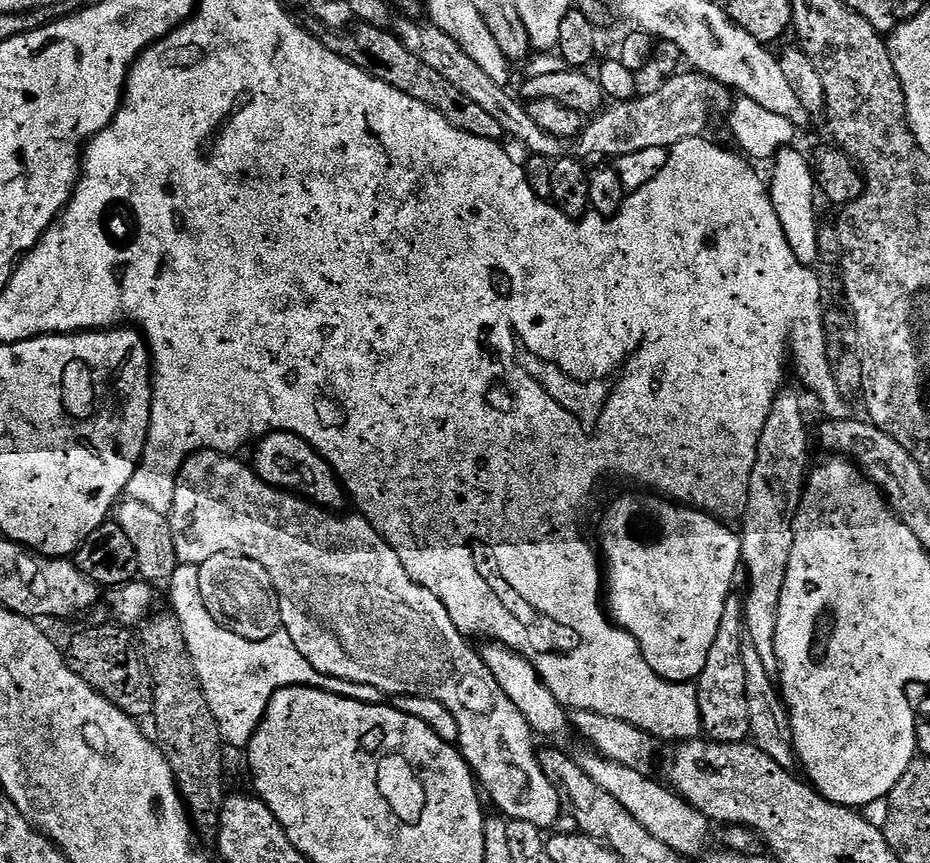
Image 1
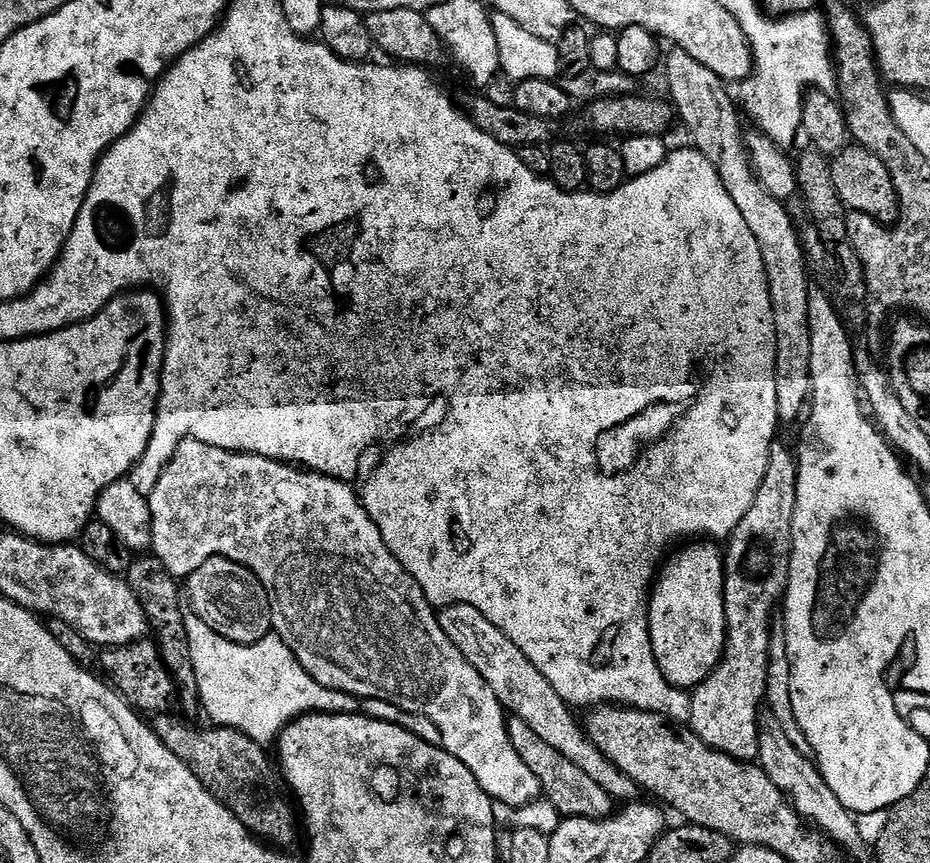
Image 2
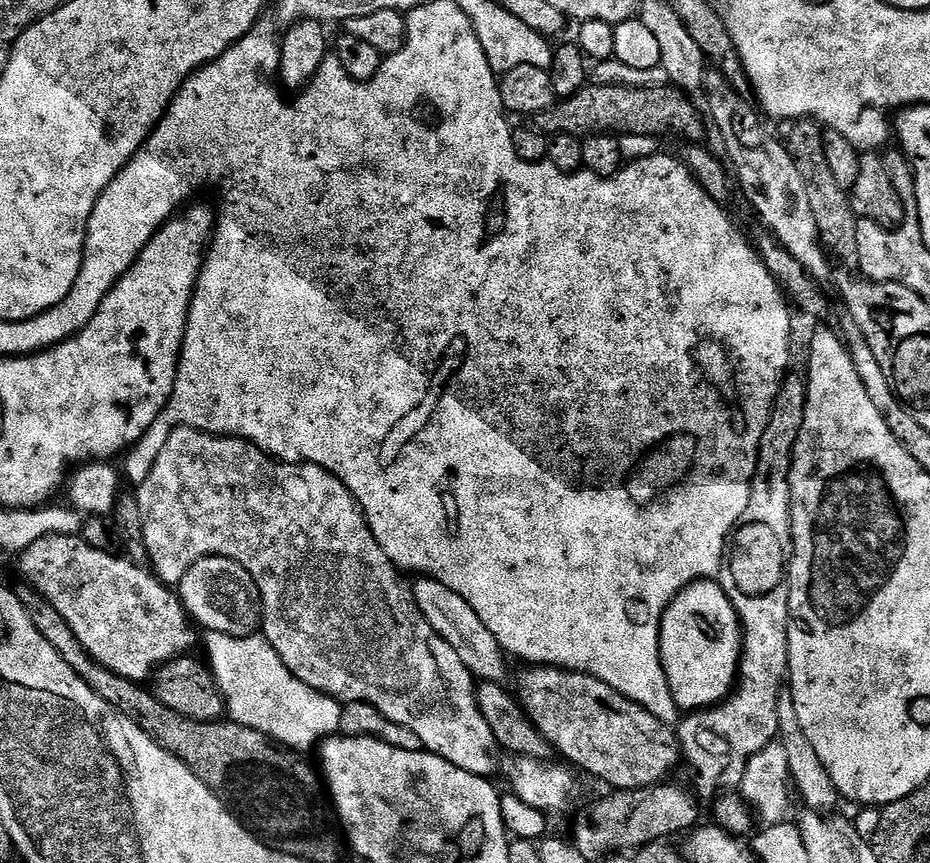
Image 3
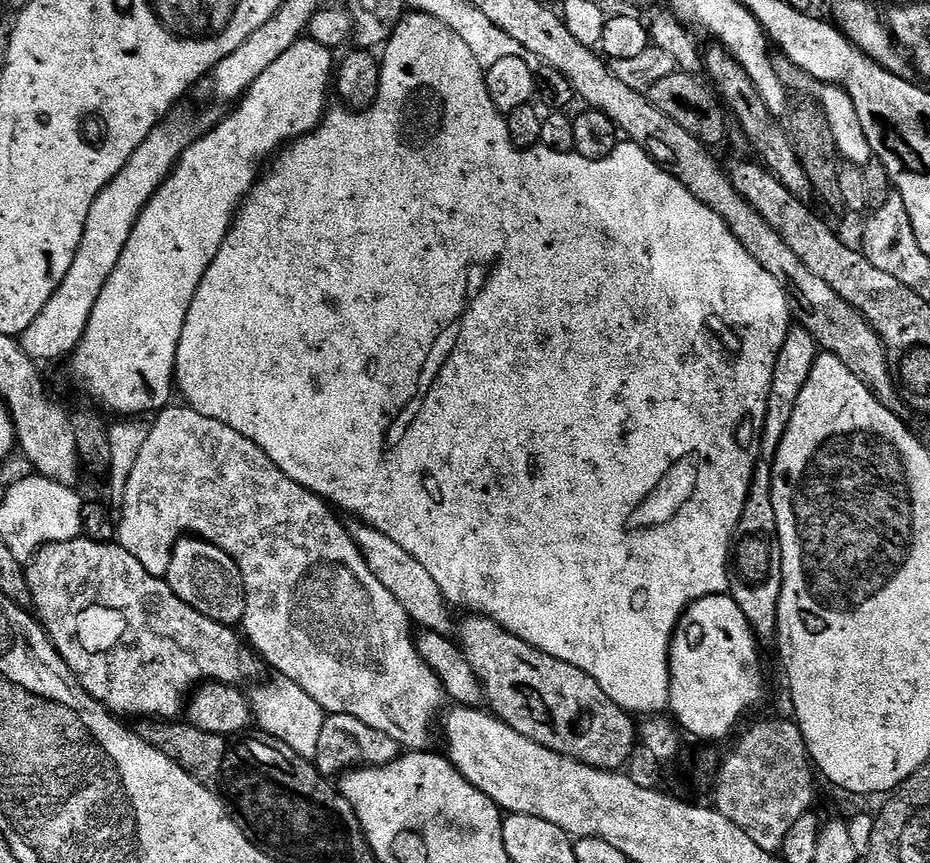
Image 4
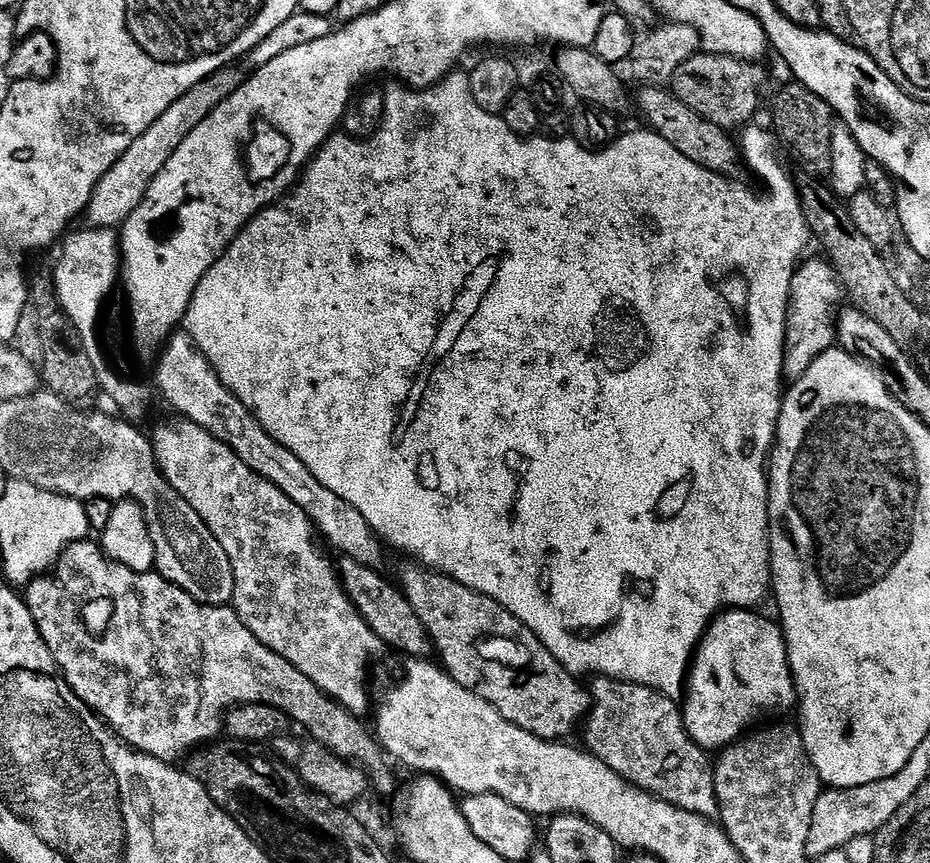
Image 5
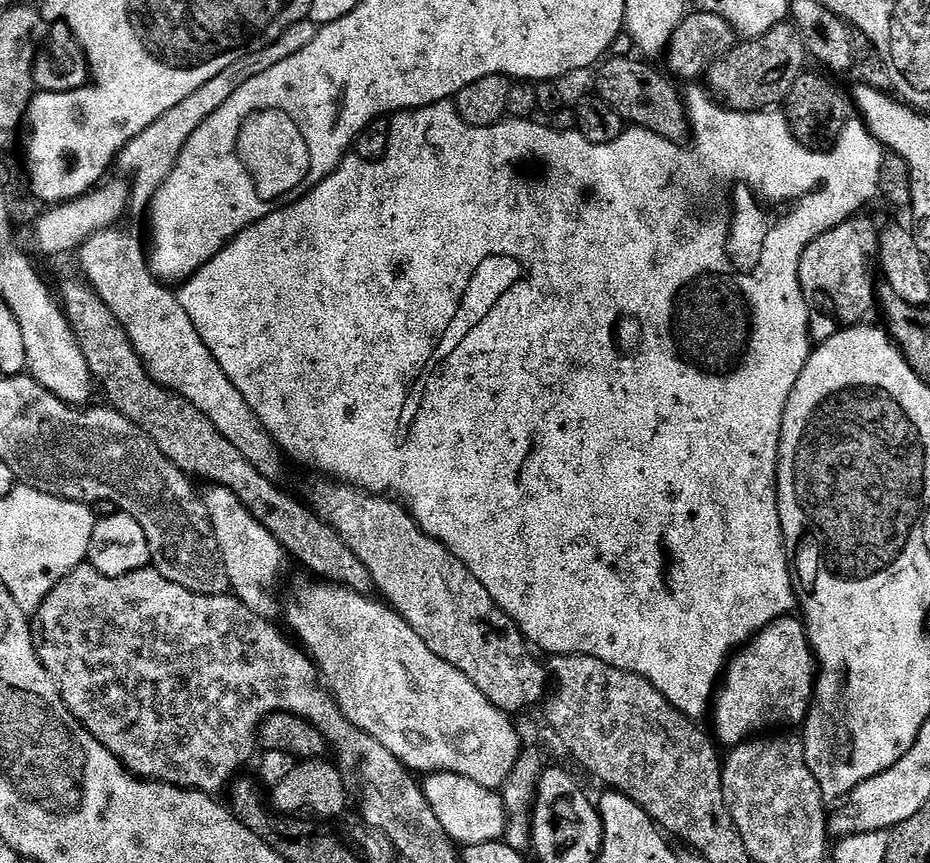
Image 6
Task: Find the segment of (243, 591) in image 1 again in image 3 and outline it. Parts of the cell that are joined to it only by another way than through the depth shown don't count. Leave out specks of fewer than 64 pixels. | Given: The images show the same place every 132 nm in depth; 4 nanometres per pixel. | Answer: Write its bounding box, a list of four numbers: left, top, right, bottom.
[178,556,262,637]

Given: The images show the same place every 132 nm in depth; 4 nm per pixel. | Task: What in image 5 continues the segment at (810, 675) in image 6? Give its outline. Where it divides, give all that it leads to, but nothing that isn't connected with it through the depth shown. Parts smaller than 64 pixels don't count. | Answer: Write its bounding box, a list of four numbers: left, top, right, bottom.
[682,610,797,750]

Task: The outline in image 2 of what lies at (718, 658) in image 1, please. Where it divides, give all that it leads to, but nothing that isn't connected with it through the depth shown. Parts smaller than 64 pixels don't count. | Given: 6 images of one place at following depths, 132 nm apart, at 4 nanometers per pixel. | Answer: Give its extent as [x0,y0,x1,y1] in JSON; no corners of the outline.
[690,442,798,761]

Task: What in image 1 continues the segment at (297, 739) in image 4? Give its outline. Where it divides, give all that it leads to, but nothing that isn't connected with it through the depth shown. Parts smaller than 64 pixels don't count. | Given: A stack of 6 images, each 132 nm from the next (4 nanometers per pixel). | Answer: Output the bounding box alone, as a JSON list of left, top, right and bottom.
[167,563,385,750]

